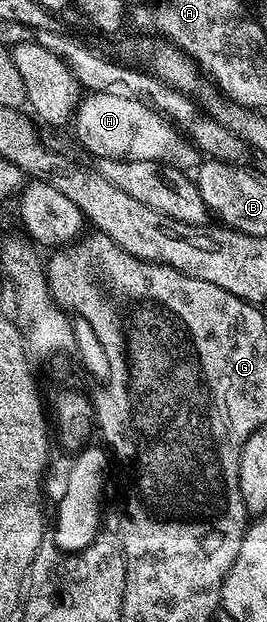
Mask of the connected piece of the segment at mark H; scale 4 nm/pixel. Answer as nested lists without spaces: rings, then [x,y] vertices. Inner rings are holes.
[[[92,92],[86,94],[73,113],[71,128],[77,139],[98,160],[123,159],[126,161],[160,161],[182,169],[198,166],[199,152],[178,130],[177,124],[152,107],[130,98],[114,94]]]

